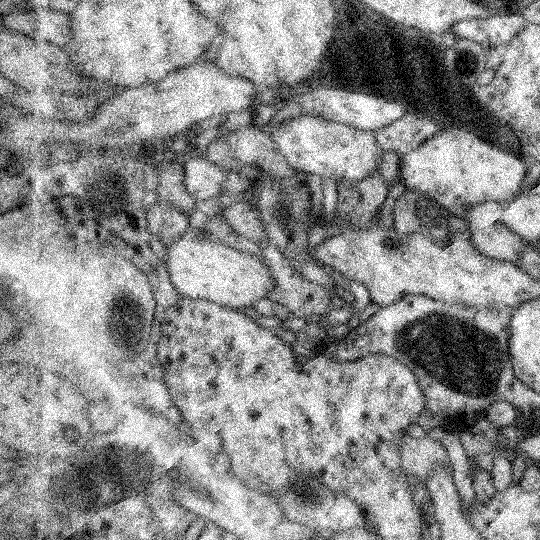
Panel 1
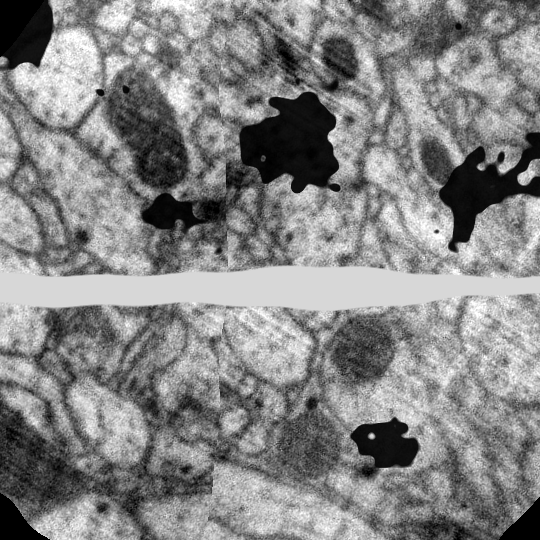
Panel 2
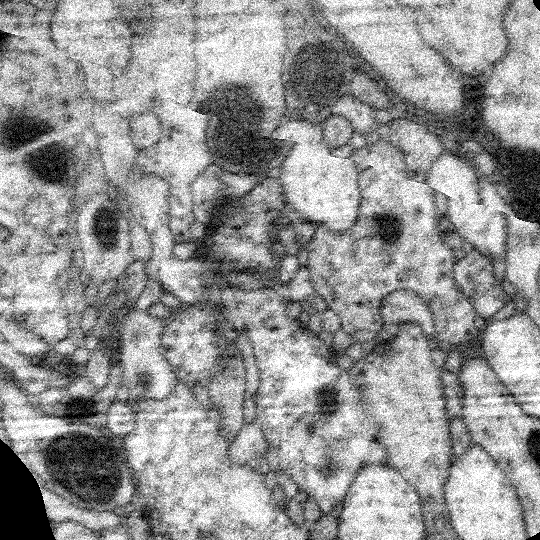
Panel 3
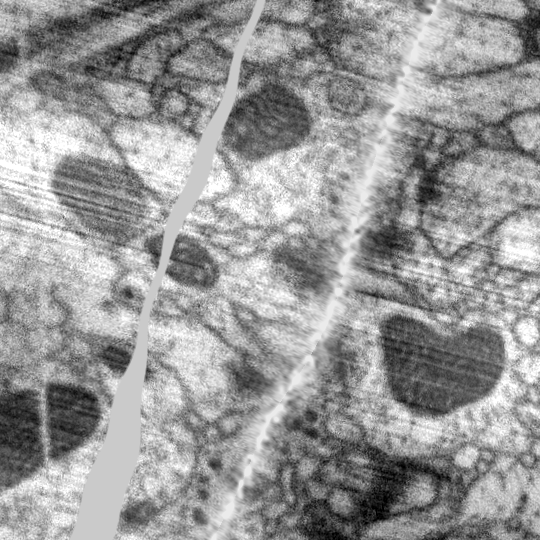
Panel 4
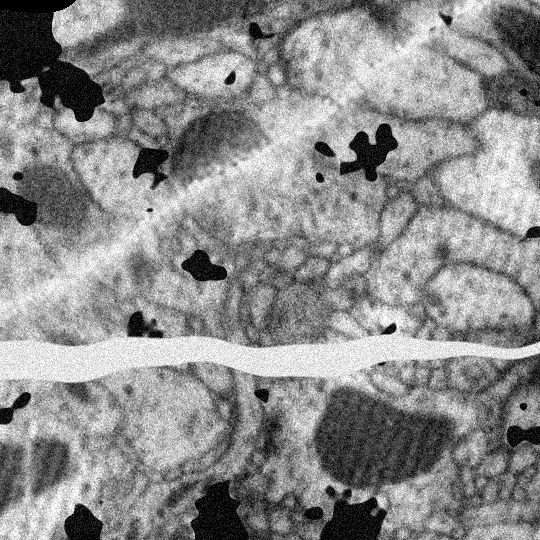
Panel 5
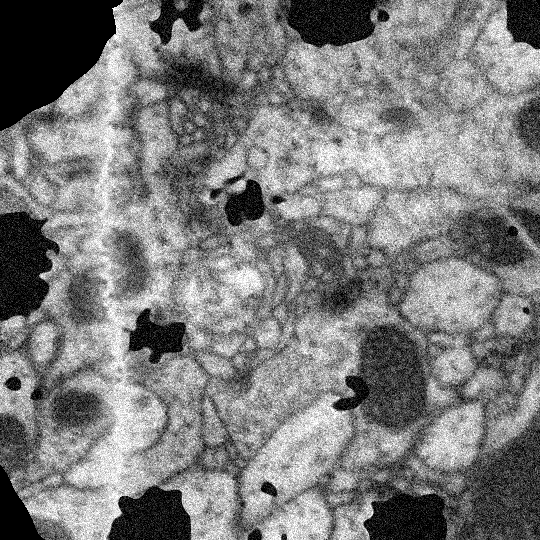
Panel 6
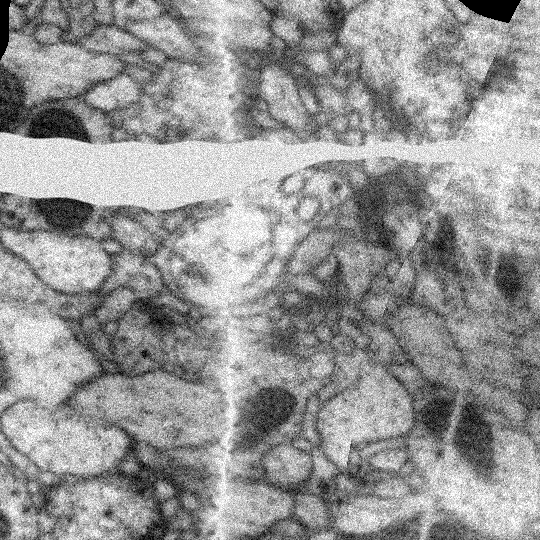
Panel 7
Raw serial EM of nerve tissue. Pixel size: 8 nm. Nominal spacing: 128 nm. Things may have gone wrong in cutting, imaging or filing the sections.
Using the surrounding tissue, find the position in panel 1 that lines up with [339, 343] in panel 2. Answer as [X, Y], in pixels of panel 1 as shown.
[146, 300]

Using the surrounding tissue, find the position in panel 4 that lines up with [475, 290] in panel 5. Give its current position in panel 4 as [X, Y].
[527, 226]

